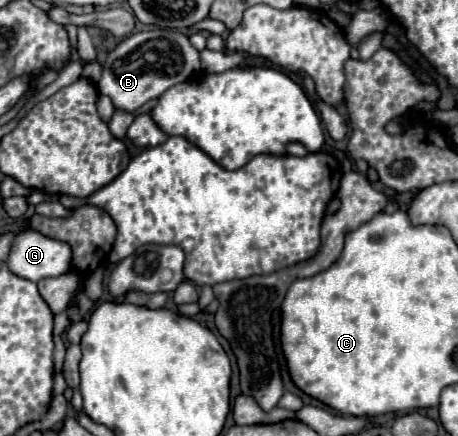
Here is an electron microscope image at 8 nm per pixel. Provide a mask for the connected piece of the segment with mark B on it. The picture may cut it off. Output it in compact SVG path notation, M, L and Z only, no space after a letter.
M151 28L127 36L127 40L109 52L103 64L103 76L97 82L97 90L109 96L117 110L135 112L149 100L159 98L171 86L193 78L199 70L199 52L191 46L183 32Z

